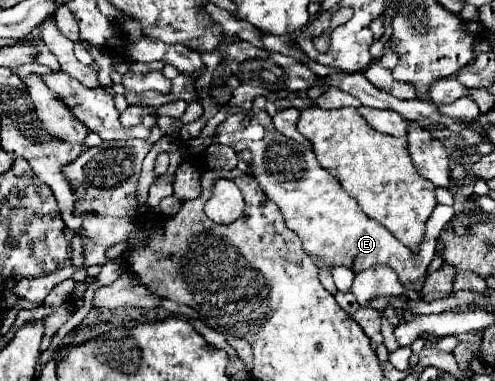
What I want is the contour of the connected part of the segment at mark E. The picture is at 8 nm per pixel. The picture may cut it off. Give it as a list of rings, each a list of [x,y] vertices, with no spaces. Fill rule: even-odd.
[[[253,109],[253,117],[247,127],[241,125],[243,117],[243,113],[227,115],[227,119],[217,127],[217,141],[233,147],[235,151],[251,151],[251,171],[255,171],[255,181],[259,183],[263,193],[277,203],[285,225],[299,235],[305,253],[327,263],[325,269],[319,269],[319,279],[329,293],[337,293],[331,277],[331,267],[335,265],[343,265],[353,273],[361,273],[375,265],[387,265],[397,273],[401,285],[417,283],[425,277],[427,265],[431,263],[435,253],[435,239],[455,215],[453,207],[435,205],[431,217],[425,223],[425,239],[421,241],[419,251],[413,253],[409,247],[399,243],[385,227],[363,215],[357,201],[339,187],[337,179],[323,171],[323,167],[319,167],[315,153],[303,143],[281,135],[273,127],[273,121],[265,109]]]

